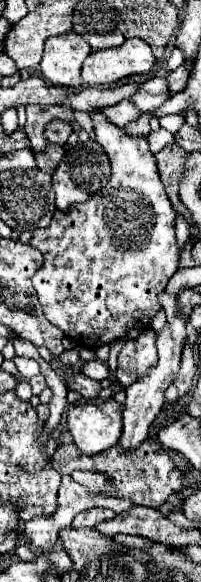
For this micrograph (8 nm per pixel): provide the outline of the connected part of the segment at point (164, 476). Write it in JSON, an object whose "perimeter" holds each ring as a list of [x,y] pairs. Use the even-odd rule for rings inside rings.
{"perimeter":[[[146,439],[137,449],[124,449],[120,445],[114,445],[112,449],[106,449],[98,455],[84,455],[76,445],[60,445],[54,453],[54,469],[62,475],[70,475],[72,471],[96,471],[108,477],[108,487],[104,491],[106,497],[118,497],[118,499],[130,499],[134,505],[154,507],[158,509],[162,503],[168,501],[170,495],[178,493],[182,489],[182,473],[174,465],[167,451],[152,439]]]}

